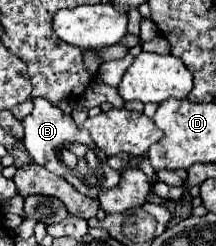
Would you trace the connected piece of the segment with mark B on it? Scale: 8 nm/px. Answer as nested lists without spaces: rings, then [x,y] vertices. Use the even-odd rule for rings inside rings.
[[[35,97],[35,107],[33,107],[31,115],[27,115],[27,117],[23,119],[23,129],[25,129],[23,145],[25,145],[27,153],[33,157],[33,161],[35,161],[37,165],[43,165],[43,167],[49,169],[51,173],[55,173],[55,175],[67,179],[79,193],[83,193],[83,195],[87,195],[87,197],[91,197],[91,199],[97,199],[103,189],[117,187],[121,173],[119,173],[119,171],[113,171],[111,167],[107,167],[107,155],[103,155],[103,153],[95,147],[95,143],[91,141],[91,137],[89,137],[85,131],[81,131],[81,129],[73,123],[71,115],[65,115],[59,107],[51,105],[47,99]],[[71,143],[85,143],[89,149],[93,149],[93,151],[97,153],[99,163],[101,163],[101,171],[103,171],[103,175],[101,175],[101,179],[97,181],[97,185],[85,185],[85,183],[83,183],[79,177],[75,177],[75,175],[67,169],[67,165],[61,161],[61,155],[59,155],[61,149],[65,149],[65,147],[71,145]]]

